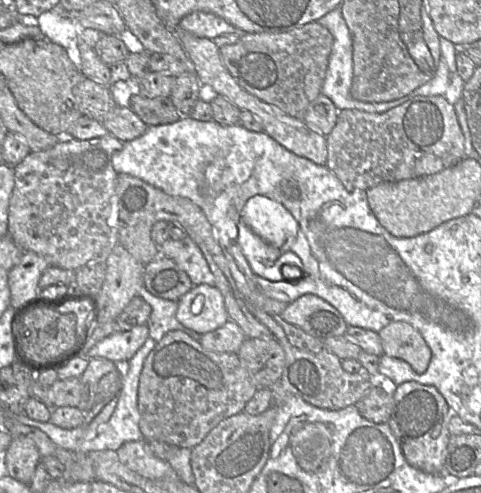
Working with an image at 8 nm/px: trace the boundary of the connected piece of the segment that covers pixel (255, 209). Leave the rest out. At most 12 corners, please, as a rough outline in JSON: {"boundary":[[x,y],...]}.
{"boundary":[[261,195],[240,222],[276,248],[301,233],[282,204]]}

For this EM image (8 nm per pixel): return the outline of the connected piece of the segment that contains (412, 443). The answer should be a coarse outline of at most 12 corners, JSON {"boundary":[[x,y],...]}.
{"boundary":[[432,385],[396,388],[387,424],[406,461],[444,473],[451,408]]}

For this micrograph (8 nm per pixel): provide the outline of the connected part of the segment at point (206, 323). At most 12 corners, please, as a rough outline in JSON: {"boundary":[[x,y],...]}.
{"boundary":[[215,285],[193,286],[177,320],[201,334],[229,320]]}

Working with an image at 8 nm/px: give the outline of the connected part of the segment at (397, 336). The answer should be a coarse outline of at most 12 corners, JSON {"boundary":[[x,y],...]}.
{"boundary":[[411,324],[379,332],[384,354],[423,373],[432,352]]}

